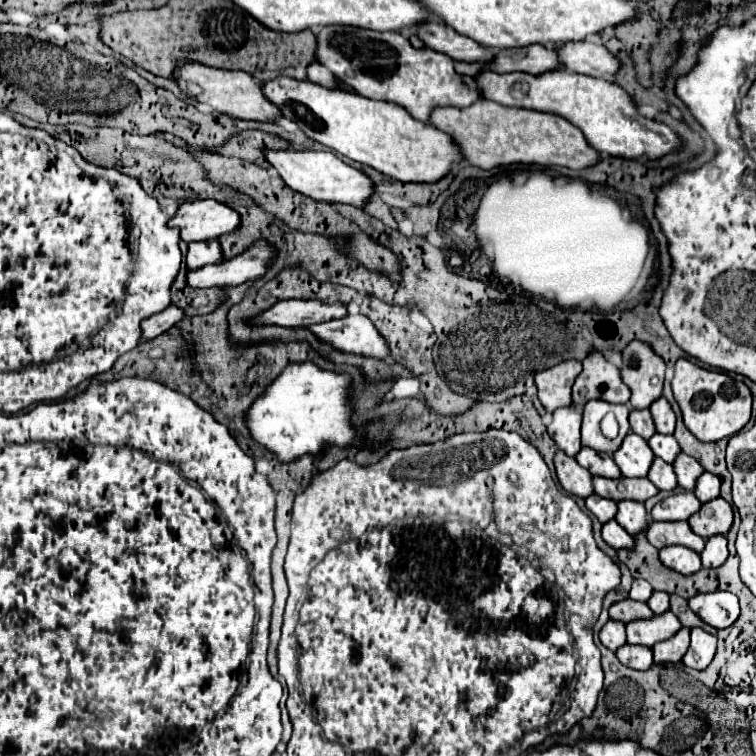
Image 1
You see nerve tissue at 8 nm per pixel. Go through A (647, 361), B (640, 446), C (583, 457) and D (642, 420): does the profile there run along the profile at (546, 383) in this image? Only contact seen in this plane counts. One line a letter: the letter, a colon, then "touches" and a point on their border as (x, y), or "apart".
A: apart
B: apart
C: apart
D: apart

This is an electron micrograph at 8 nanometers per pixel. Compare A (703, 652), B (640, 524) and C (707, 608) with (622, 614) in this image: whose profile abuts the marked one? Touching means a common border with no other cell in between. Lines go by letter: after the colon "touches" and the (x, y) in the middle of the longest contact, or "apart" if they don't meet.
A: apart
B: apart
C: apart

